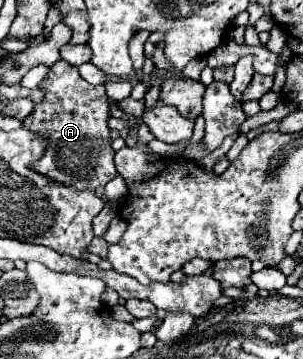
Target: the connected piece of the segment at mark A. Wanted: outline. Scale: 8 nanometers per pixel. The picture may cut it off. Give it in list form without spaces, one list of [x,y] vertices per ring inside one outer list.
[[[64,59],[56,61],[50,67],[38,87],[44,91],[44,101],[34,105],[34,111],[22,121],[22,127],[48,139],[48,147],[44,155],[34,165],[30,165],[30,169],[46,175],[52,181],[74,187],[76,191],[96,191],[98,187],[114,179],[114,149],[108,127],[108,119],[112,115],[108,103],[110,99],[104,87],[96,87],[84,81],[78,69]]]

